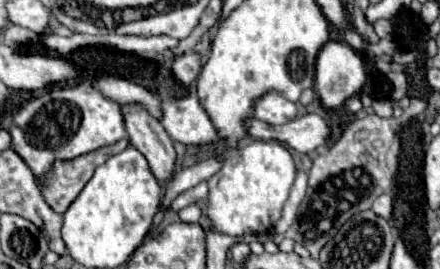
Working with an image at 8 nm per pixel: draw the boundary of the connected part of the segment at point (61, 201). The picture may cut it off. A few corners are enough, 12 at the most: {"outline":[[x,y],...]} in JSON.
{"outline":[[129,140],[55,162],[41,190],[63,214],[95,168],[123,152]]}

